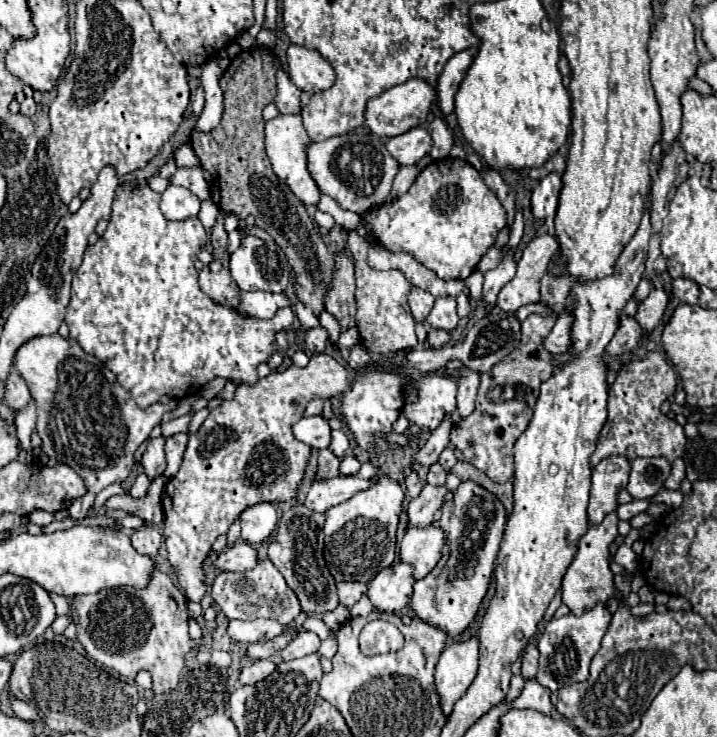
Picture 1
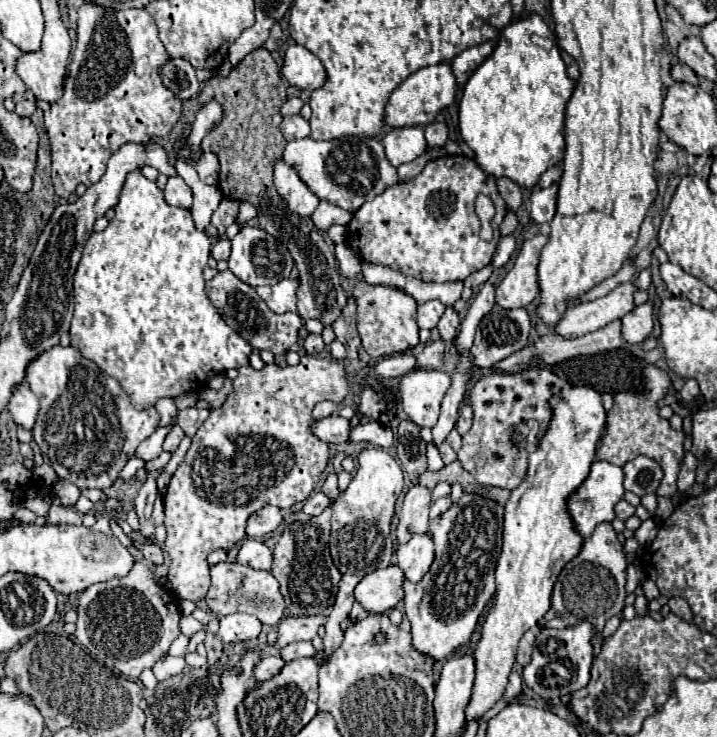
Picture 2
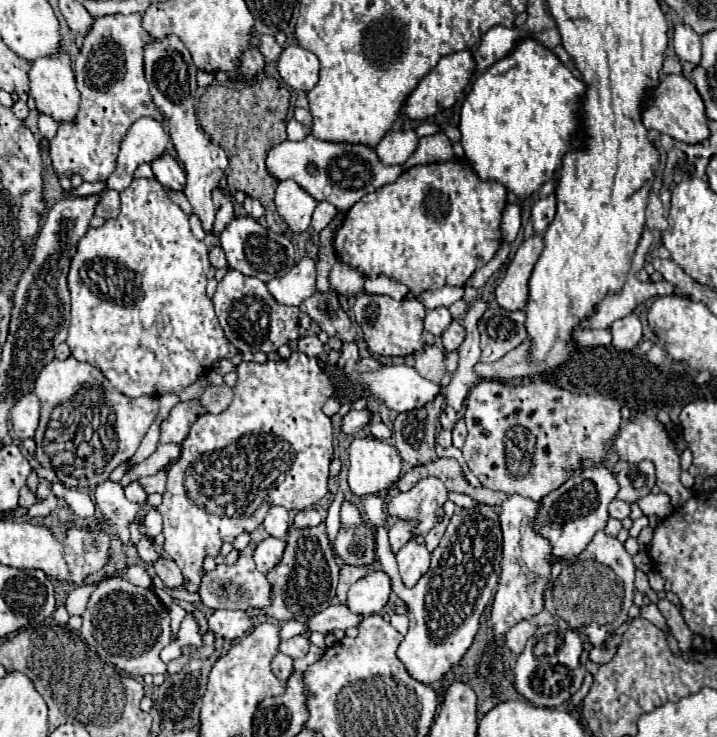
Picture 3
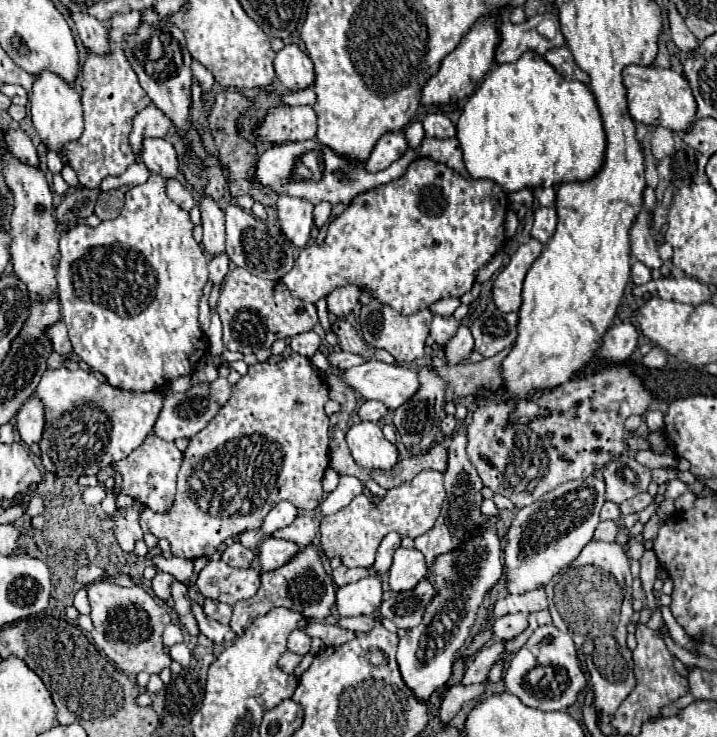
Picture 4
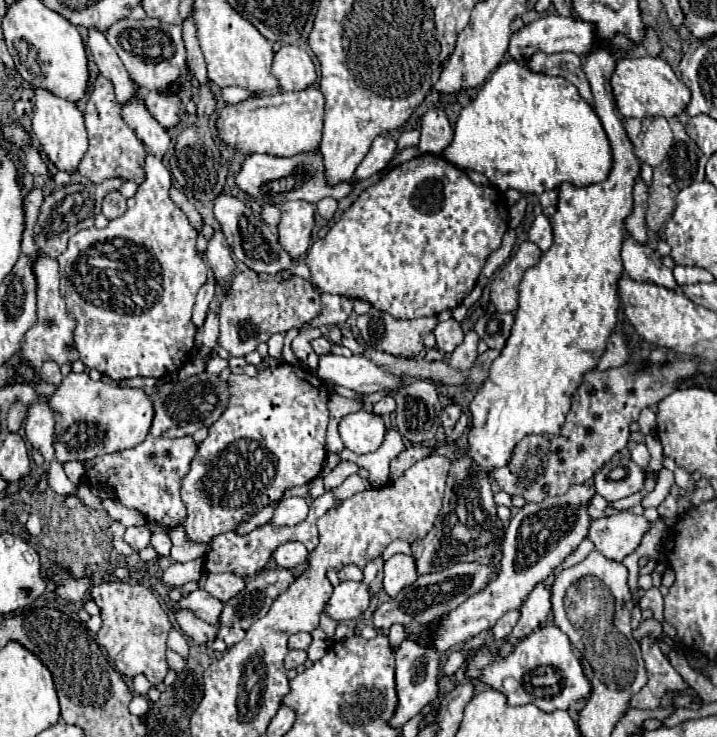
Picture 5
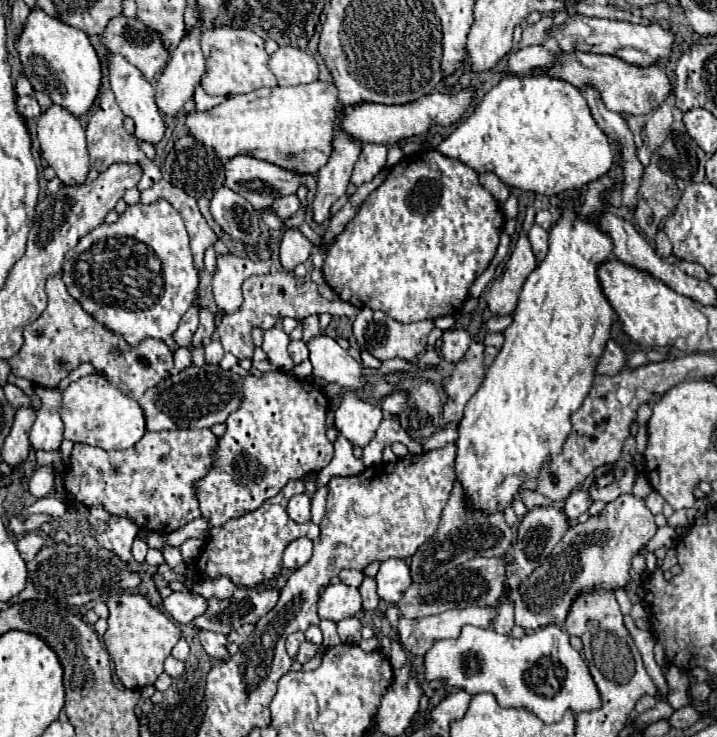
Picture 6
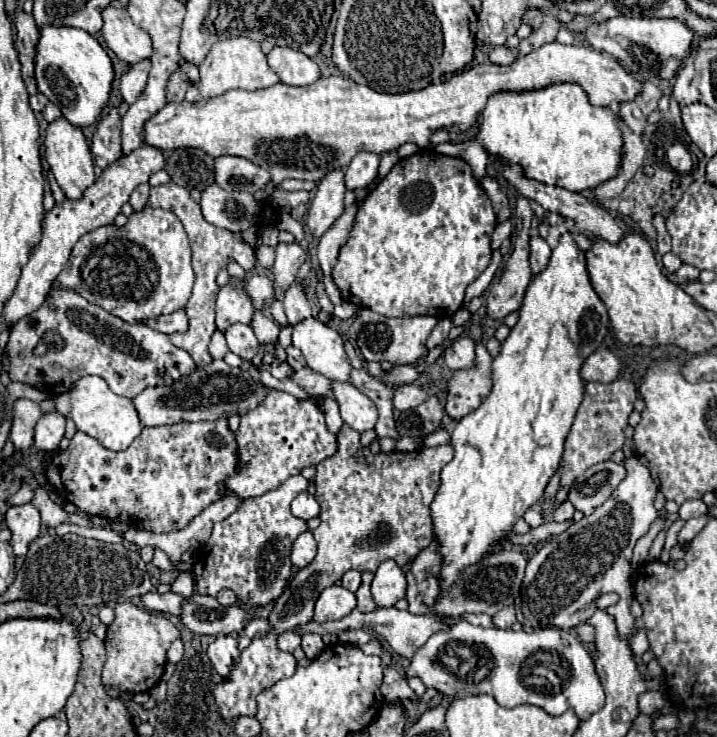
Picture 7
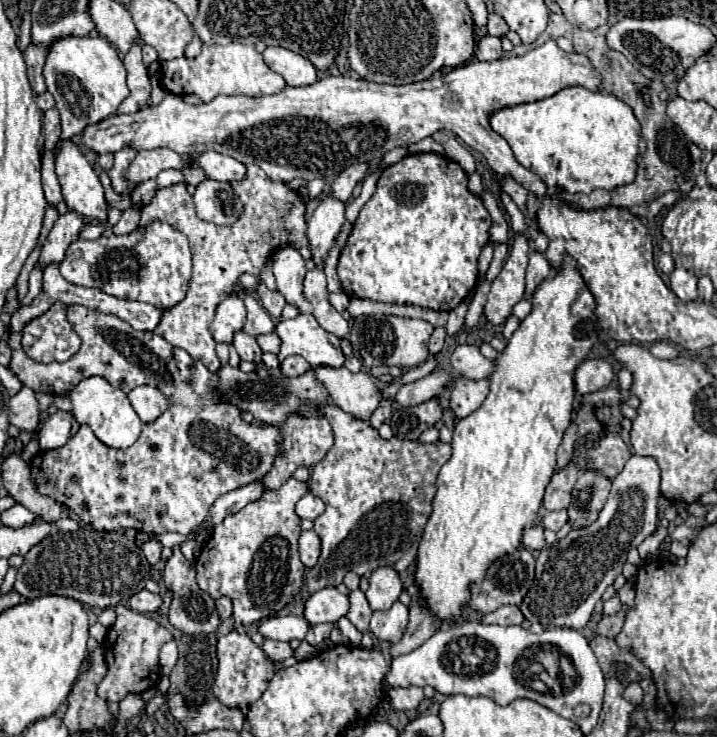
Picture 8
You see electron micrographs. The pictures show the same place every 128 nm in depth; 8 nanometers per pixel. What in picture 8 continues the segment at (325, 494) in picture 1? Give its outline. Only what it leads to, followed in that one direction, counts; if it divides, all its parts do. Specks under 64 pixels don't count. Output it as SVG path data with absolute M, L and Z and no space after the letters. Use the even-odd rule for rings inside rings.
M294 478L286 480L280 488L268 490L260 500L246 504L240 512L230 514L214 528L214 534L204 542L202 552L196 562L198 586L208 592L214 600L220 596L228 596L234 606L234 622L242 626L250 626L260 622L262 618L280 612L284 606L292 604L294 598L302 592L304 586L304 570L306 566L298 558L298 536L300 536L300 516L294 512L294 504L306 494L308 484L298 482Z

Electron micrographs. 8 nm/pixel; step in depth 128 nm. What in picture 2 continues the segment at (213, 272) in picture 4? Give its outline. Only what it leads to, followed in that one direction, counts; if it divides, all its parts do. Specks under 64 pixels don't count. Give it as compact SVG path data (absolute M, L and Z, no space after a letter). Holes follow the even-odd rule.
M218 240L214 246L212 246L212 258L214 260L228 260L230 256L230 240Z

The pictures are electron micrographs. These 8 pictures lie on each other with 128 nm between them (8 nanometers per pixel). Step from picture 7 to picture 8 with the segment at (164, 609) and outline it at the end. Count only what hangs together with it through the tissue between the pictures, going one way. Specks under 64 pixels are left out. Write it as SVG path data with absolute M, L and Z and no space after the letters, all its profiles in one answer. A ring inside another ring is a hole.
M140 590L138 594L134 594L130 600L128 600L130 608L136 610L136 612L142 612L142 614L154 614L160 604L162 604L162 598L160 594L152 594L148 590Z

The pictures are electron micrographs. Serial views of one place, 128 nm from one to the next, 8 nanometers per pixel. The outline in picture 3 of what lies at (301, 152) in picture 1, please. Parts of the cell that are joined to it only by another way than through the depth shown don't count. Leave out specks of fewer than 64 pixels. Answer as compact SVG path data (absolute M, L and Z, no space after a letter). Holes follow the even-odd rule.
M294 118L286 124L286 132L288 132L288 140L304 140L310 132L300 124L300 122L296 122ZM284 180L276 188L276 208L290 232L302 234L310 228L310 218L316 208L316 200L304 192L296 182Z

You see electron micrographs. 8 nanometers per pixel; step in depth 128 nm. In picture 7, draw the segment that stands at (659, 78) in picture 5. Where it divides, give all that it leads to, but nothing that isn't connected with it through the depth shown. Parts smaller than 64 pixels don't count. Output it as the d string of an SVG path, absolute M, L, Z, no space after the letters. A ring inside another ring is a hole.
M550 42L550 44L544 44L542 48L526 54L526 56L518 56L518 60L514 60L514 64L510 66L498 66L498 64L476 64L468 70L462 70L458 74L454 74L450 80L446 82L440 82L440 84L430 84L422 90L414 90L414 92L398 92L398 94L388 94L388 92L376 92L372 90L370 86L364 86L364 84L354 84L354 80L350 78L344 78L344 76L328 76L328 78L320 78L316 80L314 84L310 86L288 86L288 84L274 84L270 88L264 88L264 90L254 90L254 92L248 92L248 90L230 90L222 96L214 96L214 98L208 98L208 100L198 100L198 102L168 102L160 112L156 112L150 120L146 120L144 124L144 136L146 136L146 144L154 146L154 148L160 148L160 150L176 150L176 148L200 148L204 150L206 154L210 154L212 158L216 156L224 156L224 154L230 154L230 156L242 156L254 164L258 164L260 168L264 168L268 174L270 174L270 184L266 186L266 194L272 194L274 190L278 190L280 182L286 180L286 178L300 178L300 180L314 180L314 182L320 182L322 176L326 176L328 172L332 170L342 170L350 164L350 160L358 154L358 152L374 152L374 154L384 154L384 152L394 152L398 146L402 146L404 142L412 142L416 144L418 148L426 148L426 144L430 142L430 136L434 130L448 130L448 132L468 132L480 118L484 106L486 106L486 100L496 94L496 92L528 92L528 90L538 90L538 88L548 88L552 84L560 84L560 82L574 82L574 84L580 84L586 94L590 96L590 102L594 106L610 106L612 100L614 102L622 102L622 100L632 100L638 92L640 92L640 80L634 78L632 74L628 74L612 56L608 54L602 54L598 50L592 50L592 48L586 48L586 46L566 46L566 44L558 44L558 42Z

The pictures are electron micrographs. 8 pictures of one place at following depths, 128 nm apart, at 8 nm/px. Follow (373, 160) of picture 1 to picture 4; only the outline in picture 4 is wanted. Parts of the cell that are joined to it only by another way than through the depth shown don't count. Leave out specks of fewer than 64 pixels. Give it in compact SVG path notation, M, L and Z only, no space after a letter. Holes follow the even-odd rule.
M306 140L306 142L290 142L290 144L282 144L282 146L270 146L256 162L256 180L270 188L274 194L278 196L294 196L294 198L304 198L312 204L318 204L322 200L330 202L330 204L350 204L352 198L356 198L360 192L372 190L380 184L392 182L396 178L400 178L408 164L412 160L416 160L418 154L414 148L408 148L404 156L400 156L394 164L390 164L388 168L380 170L380 172L366 172L362 162L356 160L348 160L348 158L340 158L338 154L334 154L328 146L320 144L318 140Z

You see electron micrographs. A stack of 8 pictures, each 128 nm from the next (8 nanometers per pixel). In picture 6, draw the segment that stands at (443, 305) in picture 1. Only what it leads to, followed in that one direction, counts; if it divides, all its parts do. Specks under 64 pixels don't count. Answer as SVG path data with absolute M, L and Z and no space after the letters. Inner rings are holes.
M476 336L464 356L452 370L452 376L446 386L448 400L444 404L444 420L446 422L460 422L468 400L476 394L486 374L484 366L484 344L482 338Z

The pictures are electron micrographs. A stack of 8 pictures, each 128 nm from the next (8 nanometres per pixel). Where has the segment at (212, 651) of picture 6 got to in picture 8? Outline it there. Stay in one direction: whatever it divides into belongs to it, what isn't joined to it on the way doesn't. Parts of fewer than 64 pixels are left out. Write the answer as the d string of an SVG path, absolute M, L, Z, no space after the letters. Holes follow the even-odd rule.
M232 630L226 636L218 638L218 672L216 672L216 682L214 682L214 696L226 704L228 708L238 708L242 712L248 712L250 704L262 696L266 690L266 684L274 676L274 664L266 658L264 650L250 640L248 634L240 634Z

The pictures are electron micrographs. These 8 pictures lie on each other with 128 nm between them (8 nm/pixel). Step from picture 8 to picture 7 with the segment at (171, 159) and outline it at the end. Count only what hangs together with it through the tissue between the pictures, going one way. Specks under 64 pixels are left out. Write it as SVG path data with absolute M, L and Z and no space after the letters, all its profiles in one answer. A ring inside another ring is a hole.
M144 144L142 148L134 150L132 154L122 156L120 160L110 164L102 172L102 176L96 180L96 184L90 186L80 200L76 200L76 202L74 200L64 200L64 204L54 206L54 210L46 212L42 240L36 246L30 260L26 262L26 266L22 268L22 276L18 280L18 286L16 286L12 298L4 304L4 312L2 312L4 324L12 326L22 316L28 316L30 312L38 310L46 300L46 294L48 294L48 290L52 286L52 280L56 280L56 276L68 264L70 250L80 240L80 236L84 236L86 232L92 232L92 230L96 230L100 226L112 224L114 218L120 214L122 204L128 202L134 188L148 182L148 178L154 172L164 170L164 166L166 166L166 158L164 158L162 150Z

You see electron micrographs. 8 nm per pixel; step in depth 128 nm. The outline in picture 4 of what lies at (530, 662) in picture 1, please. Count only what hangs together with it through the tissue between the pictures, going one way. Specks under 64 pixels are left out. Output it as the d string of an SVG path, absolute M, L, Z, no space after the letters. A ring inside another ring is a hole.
M522 612L506 614L494 622L494 640L512 640L528 626L528 616Z

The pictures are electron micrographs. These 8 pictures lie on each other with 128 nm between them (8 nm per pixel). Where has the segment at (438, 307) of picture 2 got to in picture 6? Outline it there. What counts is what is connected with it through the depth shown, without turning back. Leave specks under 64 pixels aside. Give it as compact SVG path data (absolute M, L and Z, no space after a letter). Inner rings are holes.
M452 328L452 330L446 330L446 332L444 332L442 340L444 340L444 346L442 346L442 350L440 350L442 358L444 358L446 362L450 362L450 364L456 364L458 360L464 358L464 354L466 354L472 338L470 338L470 334L468 334L466 330L462 330L462 328Z

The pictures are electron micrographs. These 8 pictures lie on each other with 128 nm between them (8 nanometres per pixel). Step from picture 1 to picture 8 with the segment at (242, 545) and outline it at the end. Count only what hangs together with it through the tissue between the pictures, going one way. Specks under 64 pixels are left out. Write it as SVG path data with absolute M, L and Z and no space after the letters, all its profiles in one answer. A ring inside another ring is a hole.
M314 530L302 532L300 536L300 560L304 562L306 568L314 568L320 556L320 538Z

